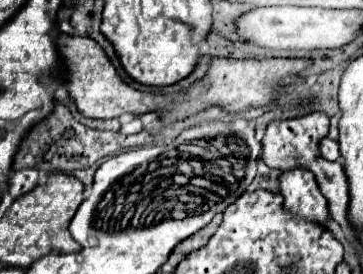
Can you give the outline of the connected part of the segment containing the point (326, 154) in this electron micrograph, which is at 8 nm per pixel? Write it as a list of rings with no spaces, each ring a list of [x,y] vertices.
[[[324,137],[324,139],[320,141],[320,155],[329,161],[338,161],[338,159],[340,159],[338,141],[332,141],[332,139]]]

